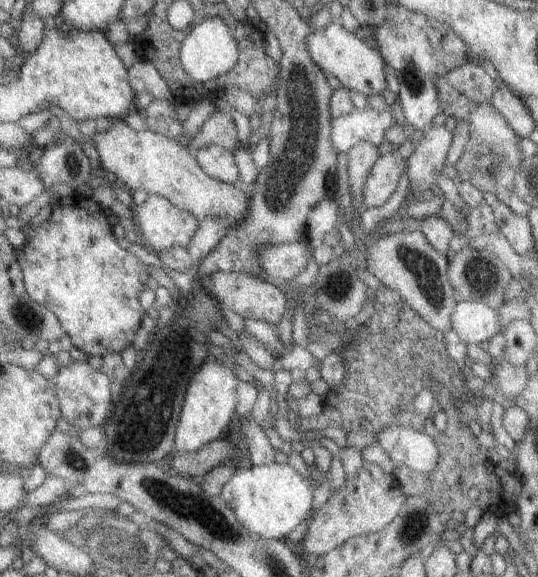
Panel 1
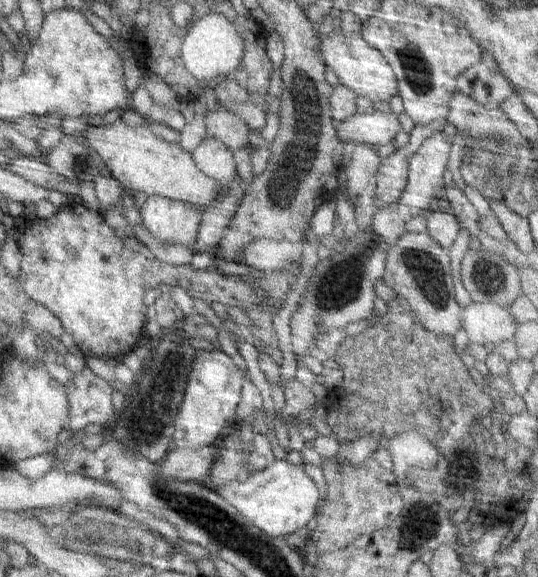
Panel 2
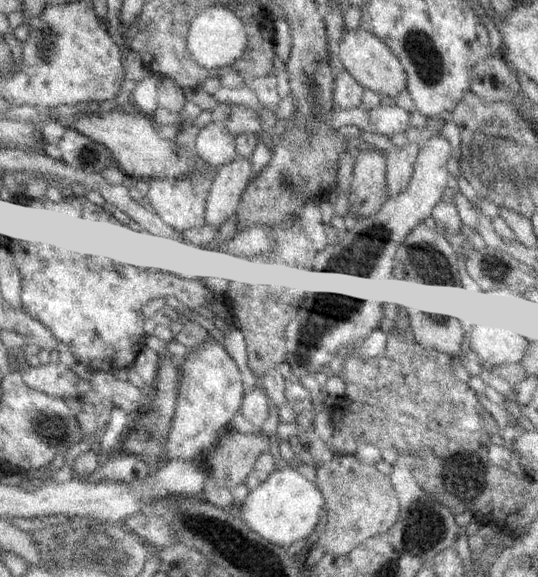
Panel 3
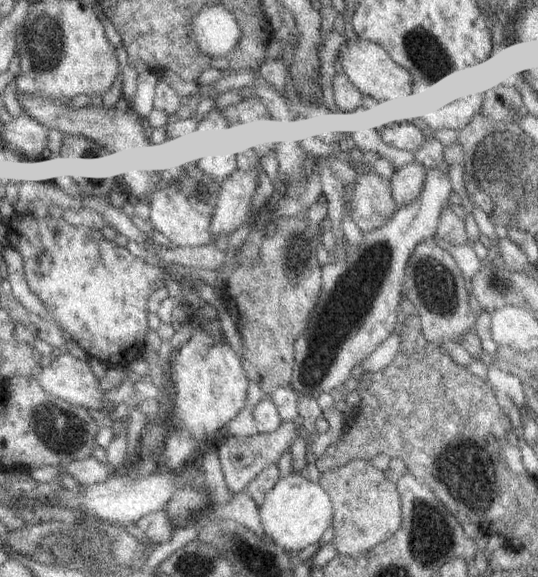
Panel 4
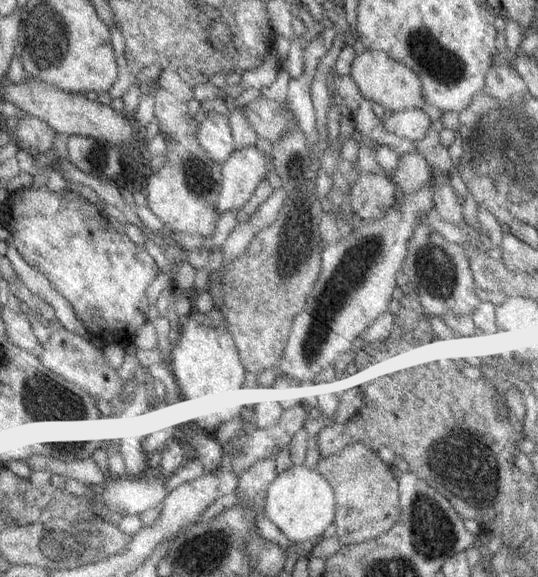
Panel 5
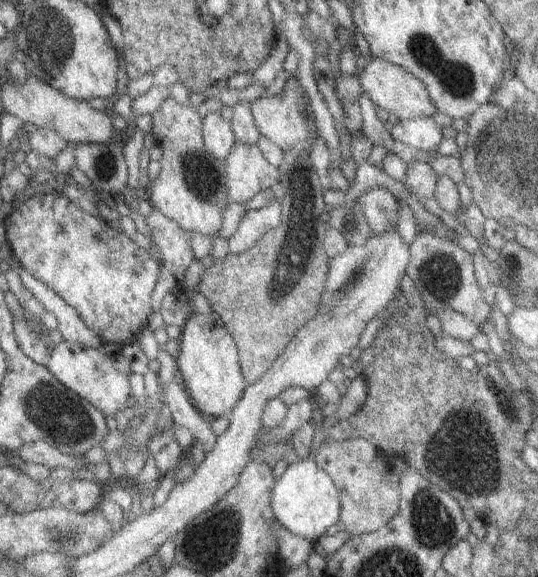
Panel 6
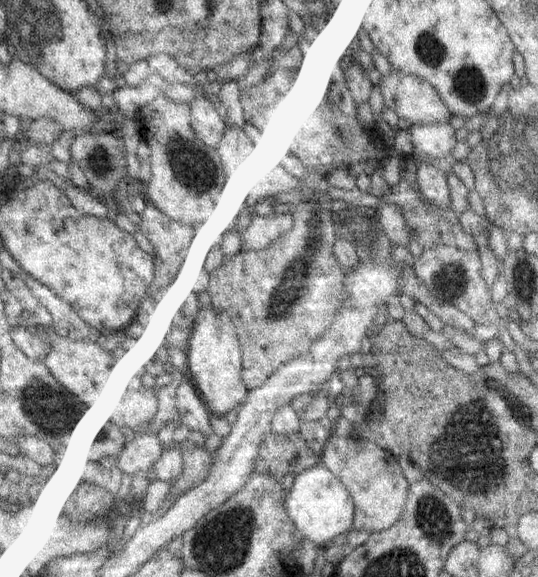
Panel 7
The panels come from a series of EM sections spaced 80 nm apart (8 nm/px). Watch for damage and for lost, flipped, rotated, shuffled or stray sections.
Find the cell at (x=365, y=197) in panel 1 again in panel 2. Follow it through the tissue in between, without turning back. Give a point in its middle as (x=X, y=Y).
(x=392, y=173)

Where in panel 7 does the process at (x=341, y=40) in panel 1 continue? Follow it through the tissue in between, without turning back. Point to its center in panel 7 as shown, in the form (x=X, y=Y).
(x=409, y=98)

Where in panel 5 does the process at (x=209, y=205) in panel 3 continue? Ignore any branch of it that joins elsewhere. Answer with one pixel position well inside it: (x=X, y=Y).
(x=242, y=172)

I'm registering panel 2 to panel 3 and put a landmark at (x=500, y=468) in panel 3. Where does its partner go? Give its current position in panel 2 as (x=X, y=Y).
(x=501, y=460)

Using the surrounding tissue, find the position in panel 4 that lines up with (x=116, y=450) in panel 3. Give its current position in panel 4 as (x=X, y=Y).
(x=121, y=449)

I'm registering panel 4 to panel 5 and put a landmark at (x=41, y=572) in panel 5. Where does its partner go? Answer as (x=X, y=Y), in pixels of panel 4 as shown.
(x=41, y=571)

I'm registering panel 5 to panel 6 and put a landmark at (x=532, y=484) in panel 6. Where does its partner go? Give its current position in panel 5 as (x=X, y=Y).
(x=534, y=494)

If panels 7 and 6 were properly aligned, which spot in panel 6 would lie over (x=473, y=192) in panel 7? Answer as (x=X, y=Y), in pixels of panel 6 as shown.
(x=466, y=188)

